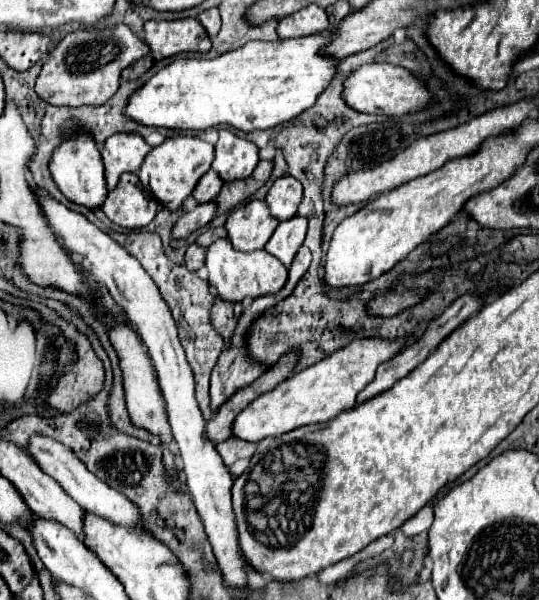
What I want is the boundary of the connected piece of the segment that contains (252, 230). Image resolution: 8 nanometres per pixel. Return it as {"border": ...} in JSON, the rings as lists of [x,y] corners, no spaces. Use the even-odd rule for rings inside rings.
{"border":[[[259,199],[235,209],[225,221],[229,241],[237,251],[243,253],[263,249],[277,225],[279,221],[271,217],[267,203]]]}

